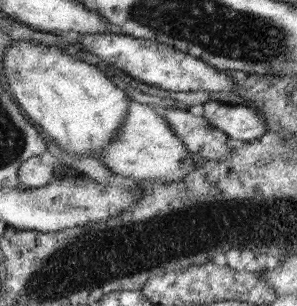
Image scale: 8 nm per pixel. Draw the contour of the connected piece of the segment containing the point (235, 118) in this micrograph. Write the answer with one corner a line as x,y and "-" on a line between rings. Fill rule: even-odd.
208,97
203,108
202,116
229,138
254,141
268,130
264,114
254,106
225,104

